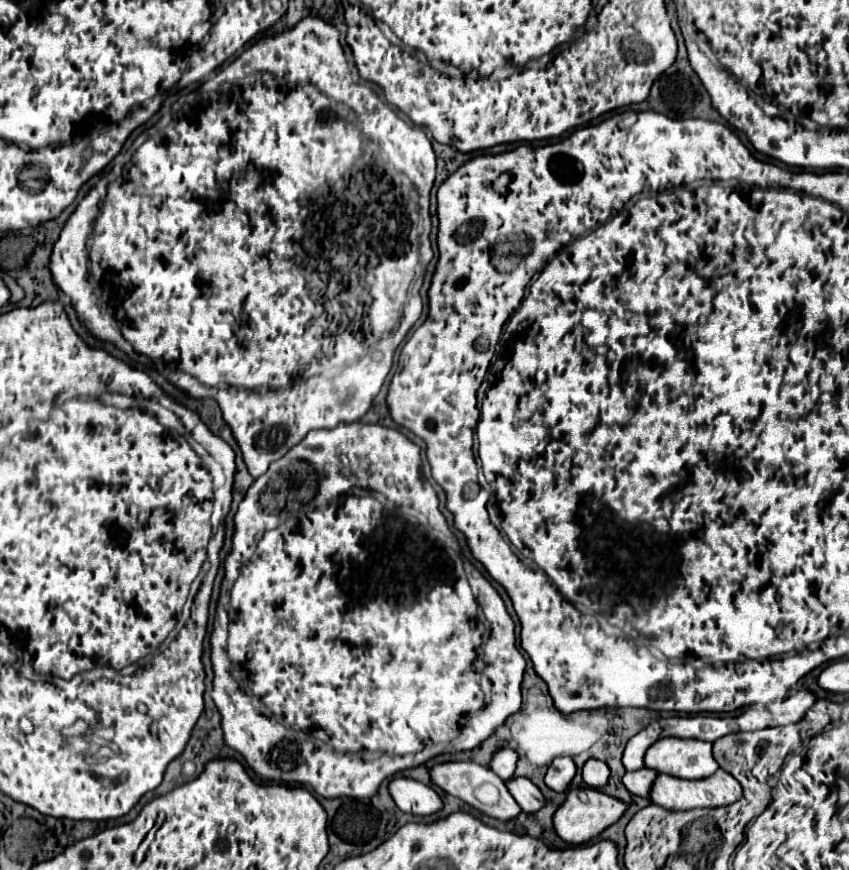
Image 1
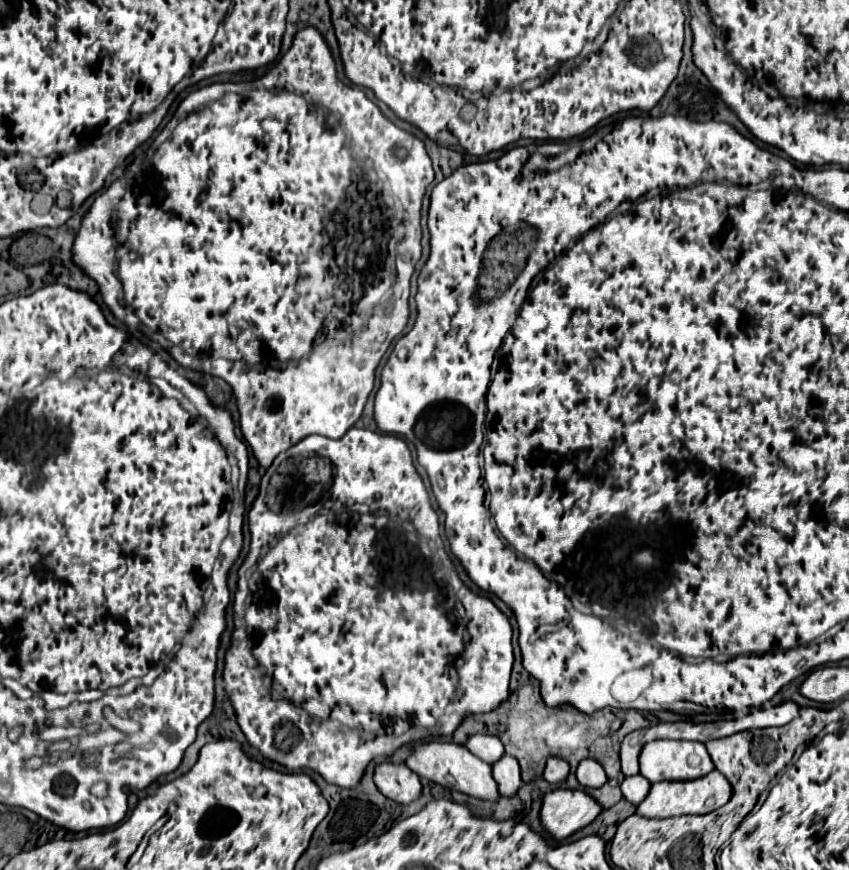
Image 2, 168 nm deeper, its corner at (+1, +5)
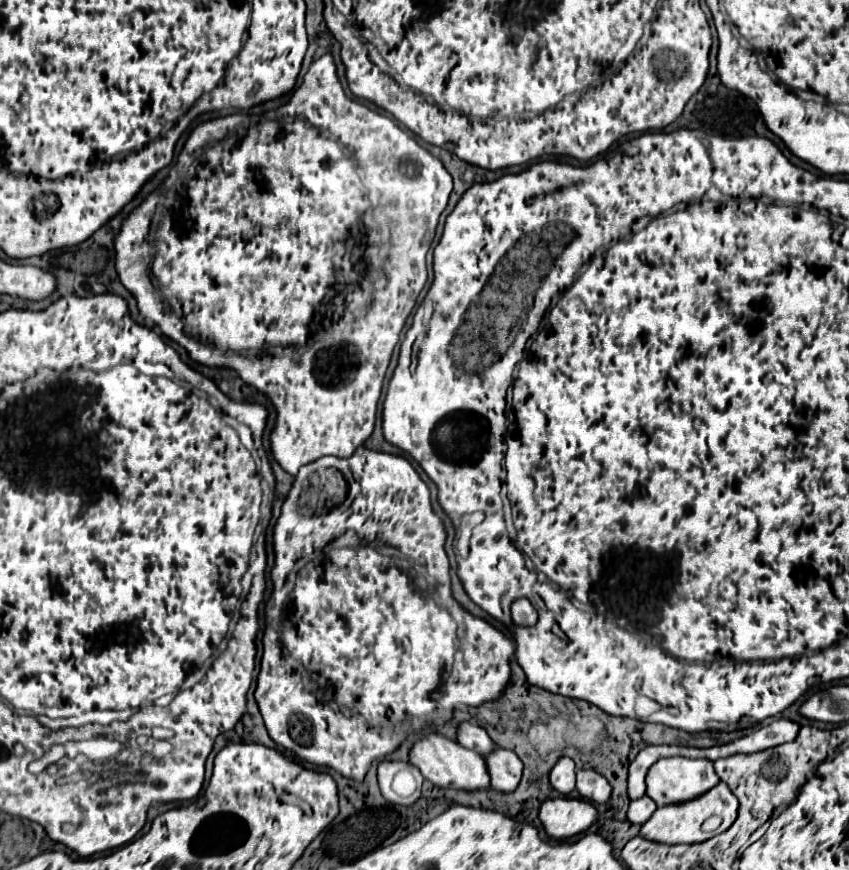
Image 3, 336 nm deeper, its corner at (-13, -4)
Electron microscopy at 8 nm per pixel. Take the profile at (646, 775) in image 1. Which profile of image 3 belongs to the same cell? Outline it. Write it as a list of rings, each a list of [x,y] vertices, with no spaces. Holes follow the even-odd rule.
[[[641,796],[639,800],[633,800],[629,804],[629,812],[627,812],[627,818],[633,822],[633,824],[643,824],[649,820],[649,816],[657,810],[657,804],[649,798],[649,796]]]

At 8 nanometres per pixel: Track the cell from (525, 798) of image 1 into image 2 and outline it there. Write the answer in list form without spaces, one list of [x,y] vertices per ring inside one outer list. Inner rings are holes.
[[[503,755],[499,761],[491,765],[493,769],[493,779],[497,781],[497,789],[501,795],[513,797],[521,785],[521,775],[519,775],[519,763],[515,757]]]

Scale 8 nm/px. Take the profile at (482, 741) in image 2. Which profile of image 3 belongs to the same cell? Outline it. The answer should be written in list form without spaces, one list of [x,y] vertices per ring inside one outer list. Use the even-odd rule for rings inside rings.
[[[469,722],[459,726],[459,744],[477,752],[483,758],[497,748],[497,744],[489,738],[489,734],[481,726],[473,726]]]

